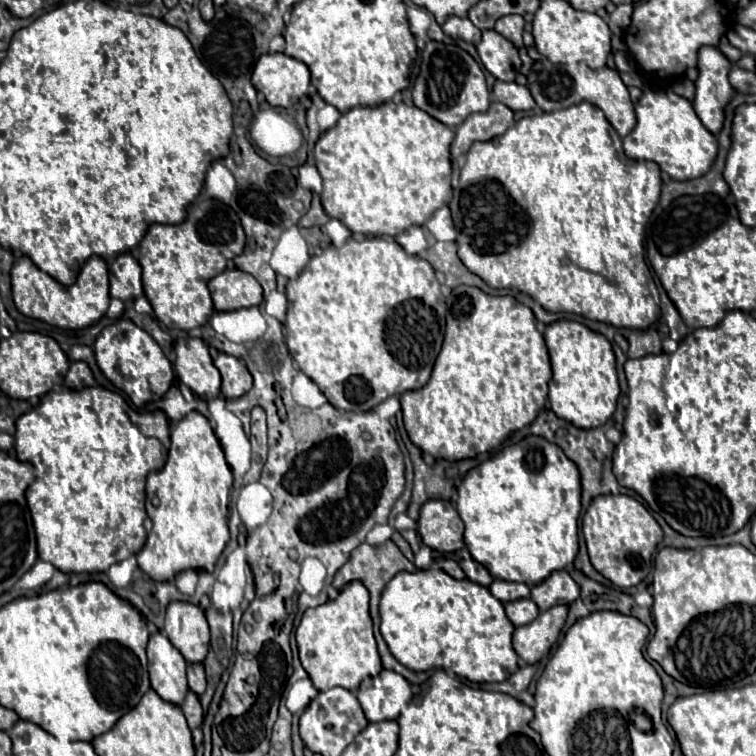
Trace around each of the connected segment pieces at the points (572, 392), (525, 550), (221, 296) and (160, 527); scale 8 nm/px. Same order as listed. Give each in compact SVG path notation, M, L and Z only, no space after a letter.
M553 322L545 330L545 346L549 350L549 360L551 360L551 382L549 382L549 402L551 410L555 412L557 418L571 422L577 428L599 428L603 426L611 414L615 412L617 396L619 396L619 382L617 382L617 372L615 372L615 356L611 350L611 344L607 342L605 336L591 332L587 326L579 322Z
M529 436L519 444L507 446L487 462L469 470L459 486L457 512L465 522L465 544L475 562L483 564L495 580L541 584L551 572L565 570L577 554L577 520L581 508L579 470L555 444Z
M225 270L209 282L213 306L219 312L259 306L263 302L261 284L243 270Z
M191 412L183 420L173 424L167 462L161 472L149 474L145 487L145 509L153 522L153 528L147 536L145 546L137 554L137 564L151 580L169 582L175 578L175 574L185 570L213 572L219 556L223 554L229 542L227 512L229 512L231 486L233 486L233 474L209 420L205 416L199 416L199 412Z

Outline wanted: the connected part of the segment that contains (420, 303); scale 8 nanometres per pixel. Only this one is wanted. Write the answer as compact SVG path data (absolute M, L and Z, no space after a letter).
M349 238L343 246L329 246L325 248L319 256L313 256L305 270L299 274L299 278L287 282L287 298L289 298L289 308L287 308L287 320L285 320L285 344L297 362L299 370L307 374L319 390L325 394L325 398L339 410L351 410L351 412L369 412L375 408L379 402L387 400L389 396L399 396L409 390L419 390L423 384L427 384L433 362L441 350L443 344L443 334L445 334L445 298L441 294L441 286L435 278L435 270L427 260L421 260L417 256L407 254L395 240L385 240L385 238Z

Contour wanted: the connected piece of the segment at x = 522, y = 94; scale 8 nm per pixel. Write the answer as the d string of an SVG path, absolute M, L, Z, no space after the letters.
M497 80L495 86L495 98L505 104L507 108L511 108L513 112L517 110L533 110L535 108L535 100L531 96L531 92L527 90L527 86L521 86L517 82L501 82Z

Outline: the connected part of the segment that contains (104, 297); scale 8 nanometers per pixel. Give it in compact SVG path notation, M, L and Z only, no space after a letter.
M19 256L11 270L13 302L17 310L29 318L43 320L51 326L65 330L81 330L99 322L99 318L109 308L109 272L99 256L91 256L79 274L79 282L73 286L63 286L45 272L41 272L27 256Z

